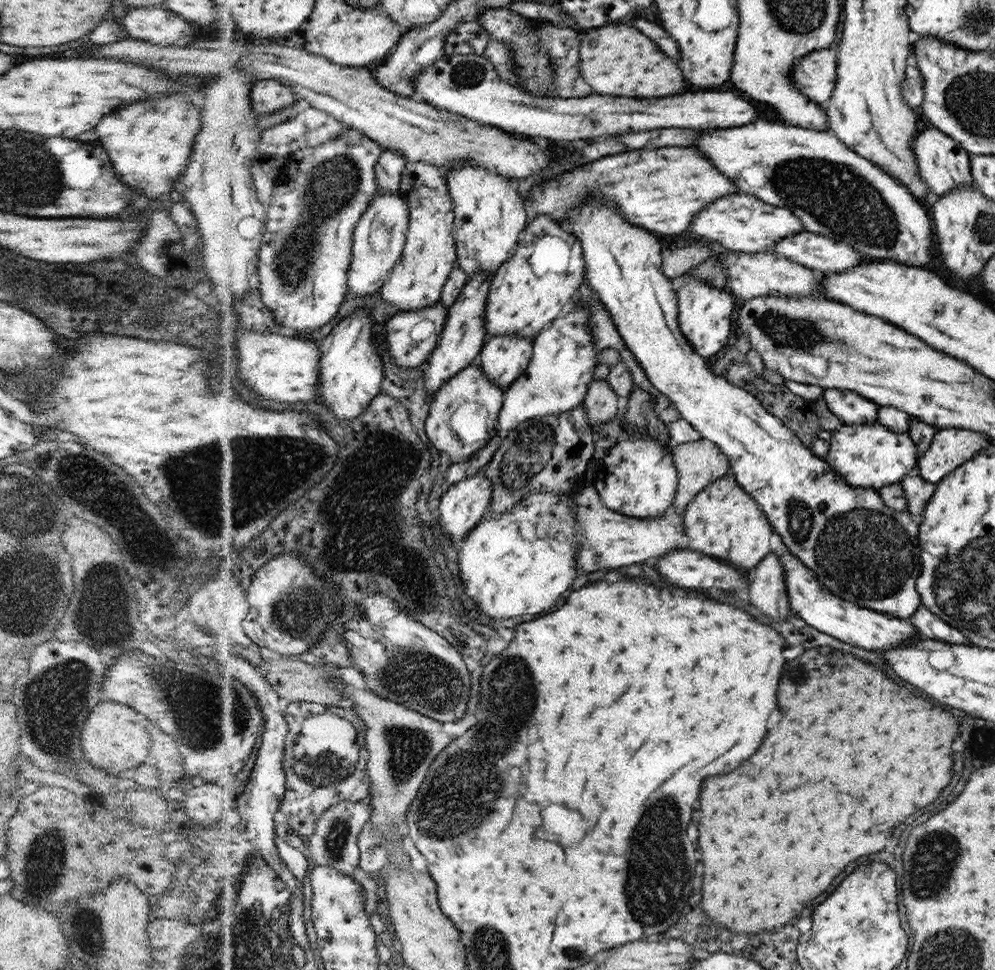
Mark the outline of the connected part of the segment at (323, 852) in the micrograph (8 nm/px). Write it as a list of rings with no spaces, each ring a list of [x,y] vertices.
[[[364,800],[340,802],[322,814],[320,820],[317,821],[316,834],[309,838],[306,847],[315,868],[333,867],[339,869],[343,874],[353,877],[354,872],[361,867],[362,850],[359,843],[362,831],[366,828],[366,824],[371,822],[372,815],[374,815],[372,804],[364,802]]]

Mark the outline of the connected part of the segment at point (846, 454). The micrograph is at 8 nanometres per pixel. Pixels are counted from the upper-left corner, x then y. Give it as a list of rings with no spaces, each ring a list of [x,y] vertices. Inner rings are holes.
[[[882,424],[874,425],[842,425],[832,432],[828,440],[828,455],[824,457],[840,478],[846,478],[850,486],[880,491],[888,484],[901,482],[909,476],[917,466],[918,446],[914,444],[910,434],[891,431]]]

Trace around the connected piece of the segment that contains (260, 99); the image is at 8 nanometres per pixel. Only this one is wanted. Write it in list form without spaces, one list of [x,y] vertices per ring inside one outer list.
[[[258,80],[252,89],[252,102],[258,115],[280,113],[299,99],[292,86],[279,80]]]

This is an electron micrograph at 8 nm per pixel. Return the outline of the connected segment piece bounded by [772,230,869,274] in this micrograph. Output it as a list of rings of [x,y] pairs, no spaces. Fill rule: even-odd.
[[[806,230],[776,241],[772,252],[824,274],[846,271],[869,260],[852,246]]]

